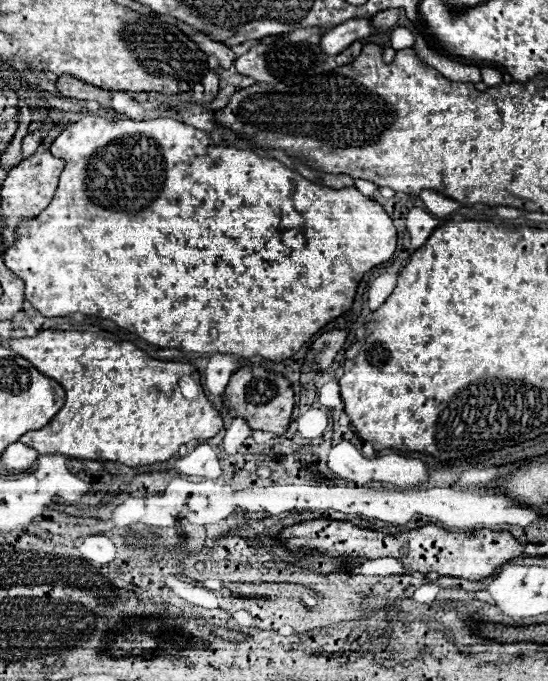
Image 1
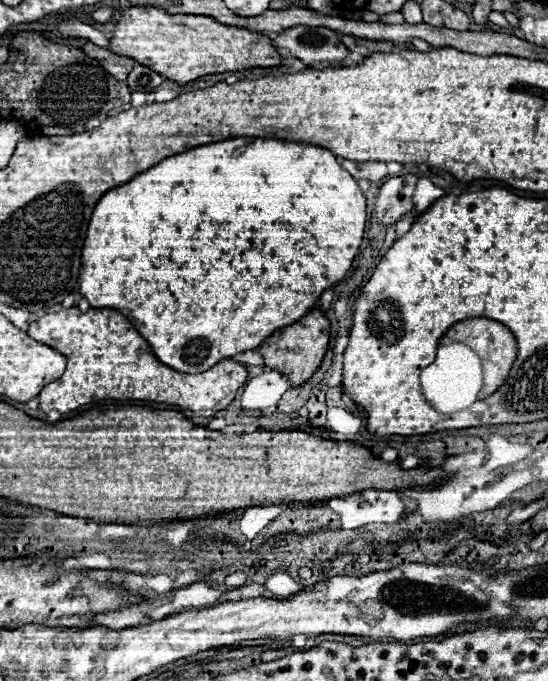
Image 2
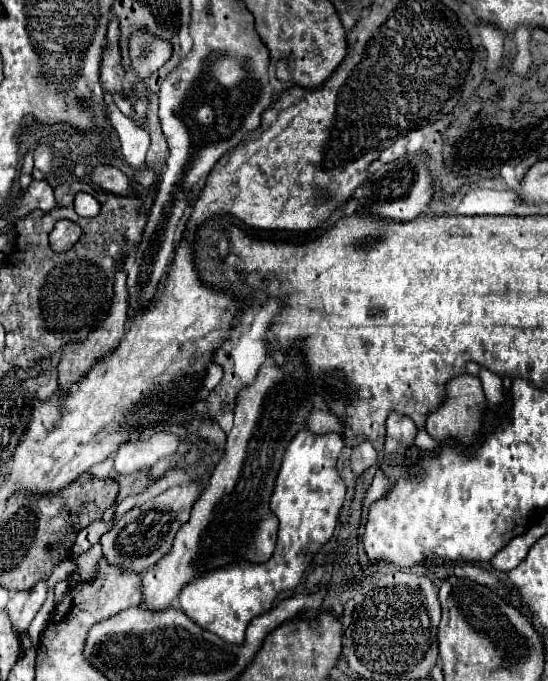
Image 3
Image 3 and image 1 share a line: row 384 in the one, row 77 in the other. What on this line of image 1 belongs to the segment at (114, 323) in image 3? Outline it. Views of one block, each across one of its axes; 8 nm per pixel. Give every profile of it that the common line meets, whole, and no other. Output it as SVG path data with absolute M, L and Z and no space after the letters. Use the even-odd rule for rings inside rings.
M60 76L56 80L56 88L66 98L78 98L78 100L96 100L100 106L110 106L112 92L84 84L72 76Z

